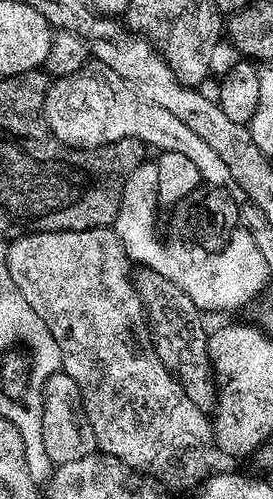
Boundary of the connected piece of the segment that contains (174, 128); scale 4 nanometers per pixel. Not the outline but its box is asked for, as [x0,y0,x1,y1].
[43,62,237,195]

